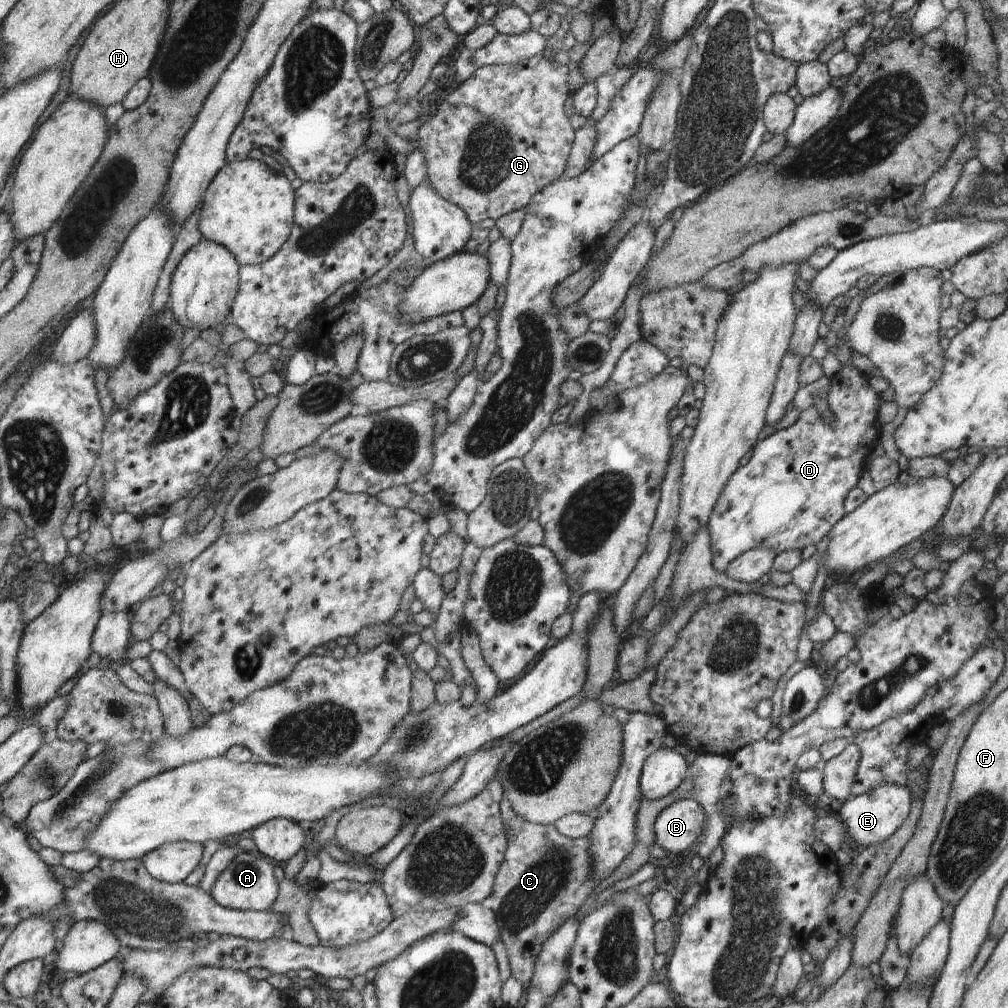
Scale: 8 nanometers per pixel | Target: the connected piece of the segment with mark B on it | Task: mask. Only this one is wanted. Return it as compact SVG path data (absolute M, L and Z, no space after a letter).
M697 800L674 801L656 817L656 843L678 858L686 848L696 848L696 838L702 834L706 820L704 809Z

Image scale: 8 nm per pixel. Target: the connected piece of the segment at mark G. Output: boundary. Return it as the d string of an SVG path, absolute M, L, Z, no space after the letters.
M541 54L530 57L529 59L522 59L515 63L478 67L470 78L467 78L454 90L450 90L446 98L443 98L436 114L431 115L426 122L420 125L417 148L424 153L428 182L440 196L444 197L444 200L459 206L471 224L476 225L478 222L486 220L486 218L496 220L502 215L524 209L534 193L562 179L575 138L575 131L569 122L568 116L564 112L564 104L570 95L568 79L571 76L572 74L566 65L550 62L550 60L542 58Z

